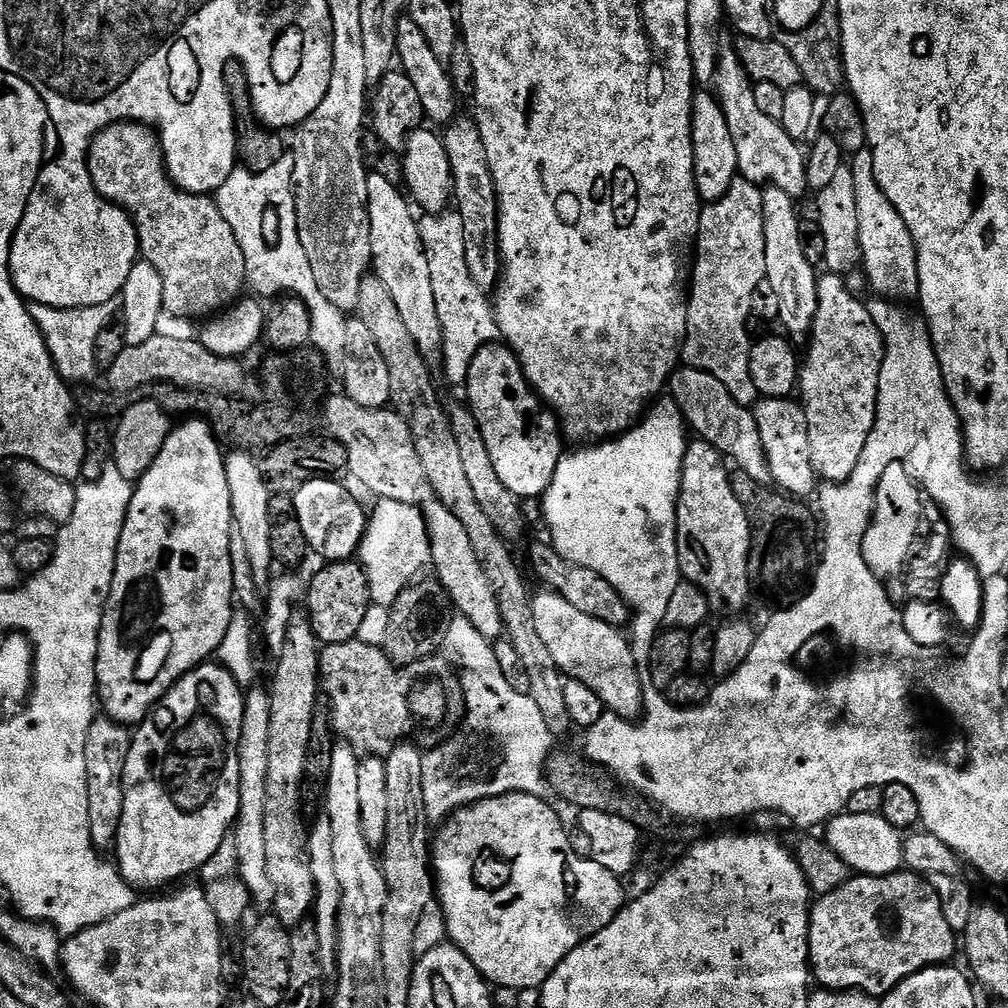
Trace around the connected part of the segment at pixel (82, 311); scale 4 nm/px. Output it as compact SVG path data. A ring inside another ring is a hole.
M28 304L30 318L38 326L44 345L52 355L56 370L66 382L88 380L96 372L96 343L104 332L104 327L112 320L112 304L90 306L89 308L51 308L41 304Z

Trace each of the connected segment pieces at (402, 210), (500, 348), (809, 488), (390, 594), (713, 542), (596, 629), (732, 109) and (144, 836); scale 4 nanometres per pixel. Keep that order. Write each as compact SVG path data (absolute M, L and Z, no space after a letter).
M380 172L367 173L364 191L368 201L371 271L394 298L394 303L402 314L403 324L410 330L411 337L417 343L417 350L429 365L439 365L444 351L442 326L438 322L438 310L434 306L430 268L424 253L424 243L420 237L420 225L417 217L415 215L412 217L413 205L409 197L403 191L400 193Z
M503 343L484 345L470 362L467 388L467 407L476 416L486 450L490 450L490 462L498 470L502 486L521 498L543 497L562 455L562 429L555 415L546 410L533 392L520 368L520 359Z
M765 399L756 401L751 414L756 420L758 434L762 438L764 457L768 459L769 477L785 493L796 498L808 498L818 485L816 471L812 468L810 458L810 440L808 438L808 423L804 417L804 409L795 399Z
M377 499L376 509L371 510L367 528L364 531L363 541L358 549L358 563L364 569L370 594L373 601L391 602L403 588L408 587L421 575L424 567L430 564L430 545L428 543L428 528L425 526L423 511L416 504L394 502L393 500Z
M699 438L693 439L684 451L680 497L676 499L676 545L681 577L702 590L709 609L728 607L732 614L743 613L740 611L747 606L748 595L754 592L748 574L752 527L732 489L725 457L713 444Z
M543 591L531 597L532 622L557 668L567 679L590 686L609 713L625 718L639 717L644 707L645 689L640 688L640 676L636 673L638 661L625 633L623 636L619 627L582 614L582 610L570 606L570 602L556 592Z
M721 47L716 61L714 92L726 114L730 138L734 138L734 150L738 150L739 175L754 185L769 184L778 190L784 190L793 198L800 198L803 192L809 191L805 153L800 153L801 145L792 140L790 134L786 134L779 120L766 118L766 114L758 110L754 103L753 83L738 58L736 48Z
M205 662L198 668L187 672L153 707L152 711L140 721L128 745L128 757L124 767L124 805L122 822L114 841L115 863L118 865L124 881L133 889L164 888L183 876L199 870L216 856L216 851L224 844L224 835L229 835L237 814L240 813L240 731L244 717L245 693L239 684L219 662Z

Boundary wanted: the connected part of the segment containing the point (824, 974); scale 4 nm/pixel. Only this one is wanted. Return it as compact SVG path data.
M901 870L886 874L885 876L863 876L853 875L851 879L845 881L840 888L819 897L811 905L808 918L808 958L810 961L810 972L821 989L824 990L855 990L864 992L867 996L883 998L892 989L897 988L906 978L910 978L915 972L921 972L923 968L935 968L949 963L952 955L958 952L958 936L952 932L950 925L946 922L946 915L943 913L943 904L935 887L925 877L916 875L915 872Z

